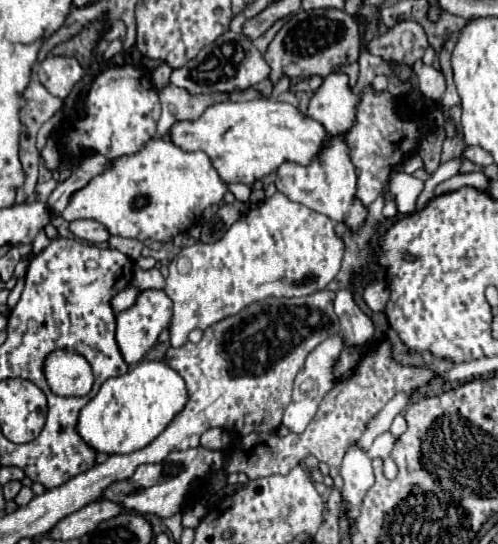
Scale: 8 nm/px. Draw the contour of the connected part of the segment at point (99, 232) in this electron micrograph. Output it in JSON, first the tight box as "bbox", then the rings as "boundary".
{"bbox":[71,219,111,243],"boundary":[[[93,219],[73,221],[73,223],[71,223],[71,231],[73,231],[79,239],[89,241],[89,243],[107,243],[109,237],[111,237],[109,231],[107,231],[101,223],[97,223],[97,221],[93,221]]]}

